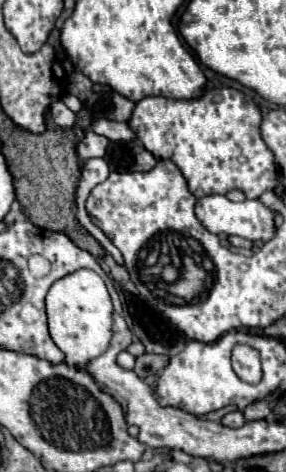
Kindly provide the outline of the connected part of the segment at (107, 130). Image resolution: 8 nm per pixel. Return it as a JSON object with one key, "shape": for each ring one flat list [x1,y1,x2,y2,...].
{"shape":[[95,120,91,130,113,140,113,142,137,142,135,132,131,130,129,122,113,122,113,120]]}

